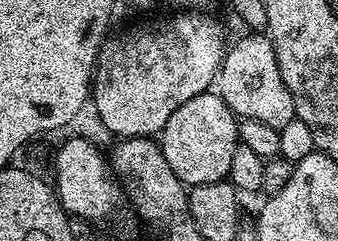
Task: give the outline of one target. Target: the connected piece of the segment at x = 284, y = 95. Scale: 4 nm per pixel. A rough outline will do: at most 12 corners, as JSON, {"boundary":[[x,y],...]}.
{"boundary":[[270,37],[226,47],[218,96],[236,119],[286,131],[295,105]]}

